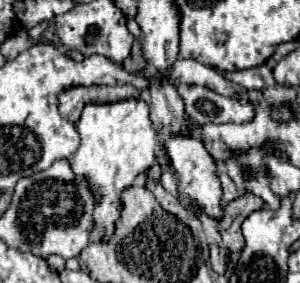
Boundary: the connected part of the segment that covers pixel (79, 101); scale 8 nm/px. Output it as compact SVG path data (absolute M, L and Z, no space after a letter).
M72 86L60 92L58 110L60 116L76 122L88 100L124 100L124 96L140 96L140 90L126 86Z

